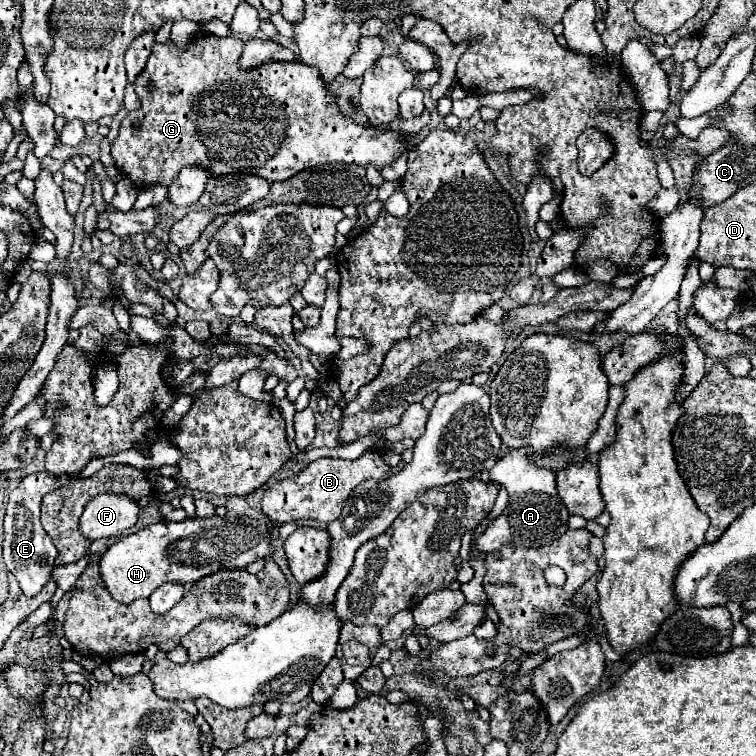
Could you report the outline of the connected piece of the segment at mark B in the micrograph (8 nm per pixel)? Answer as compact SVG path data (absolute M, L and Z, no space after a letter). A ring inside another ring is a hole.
M366 451L362 457L348 461L336 457L322 457L312 461L306 469L288 477L284 481L274 483L264 491L262 497L262 511L268 519L286 523L298 519L314 519L320 523L330 523L340 517L340 511L350 495L350 491L366 481L366 479L384 479L388 475L388 465L382 461L382 455L376 451Z

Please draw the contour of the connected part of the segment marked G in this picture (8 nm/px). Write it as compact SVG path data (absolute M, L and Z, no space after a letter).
M232 35L196 37L188 45L188 51L178 51L172 41L166 45L154 45L144 71L134 83L142 109L128 113L122 121L118 139L112 143L112 157L118 171L124 173L138 189L158 183L170 185L184 165L202 165L212 175L252 173L248 167L254 167L252 175L268 181L286 181L304 169L324 163L354 163L362 167L374 165L382 171L410 149L410 141L396 131L356 125L352 119L344 117L336 105L334 93L330 93L314 67L290 61L266 63L252 71L240 71L240 55L242 41Z

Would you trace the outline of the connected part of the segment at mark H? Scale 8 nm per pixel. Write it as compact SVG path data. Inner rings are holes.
M208 517L180 523L152 523L128 537L120 537L100 557L100 575L114 601L124 605L140 597L150 597L164 583L190 585L220 569L244 569L246 565L272 557L270 525L252 517Z

